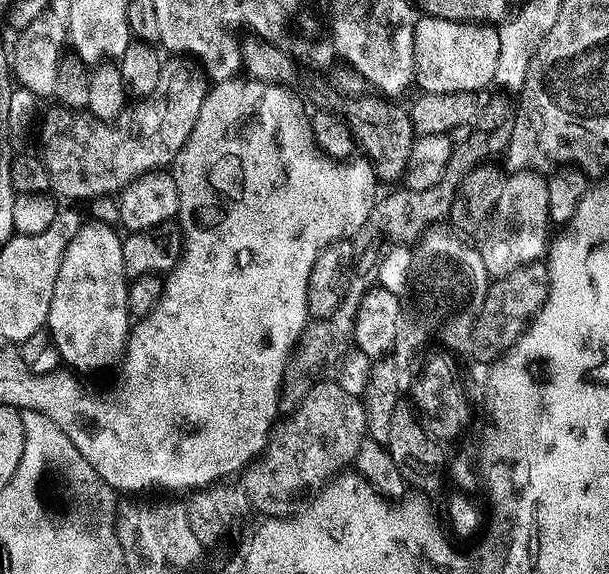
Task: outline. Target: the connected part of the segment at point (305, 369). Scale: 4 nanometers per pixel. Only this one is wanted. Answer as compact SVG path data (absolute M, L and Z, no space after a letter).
M341 296L340 305L336 307L334 314L313 319L305 327L304 332L300 335L300 341L292 349L292 355L288 357L288 364L284 368L284 380L280 384L278 405L281 417L287 418L292 413L296 413L311 388L328 376L328 367L331 364L332 367L339 365L341 357L348 352L352 344L352 331L357 310L356 300L352 300L352 296Z

